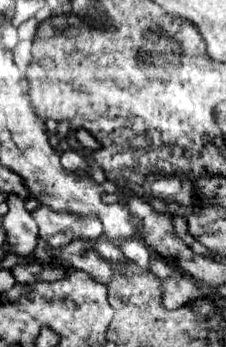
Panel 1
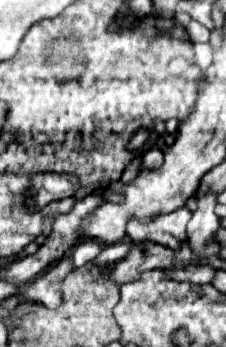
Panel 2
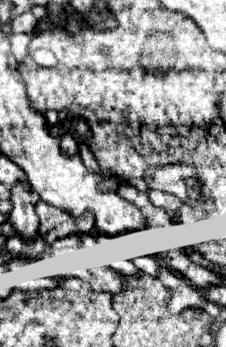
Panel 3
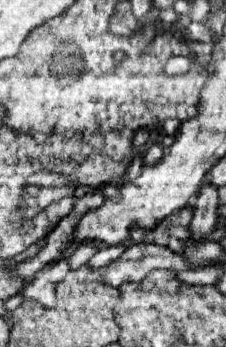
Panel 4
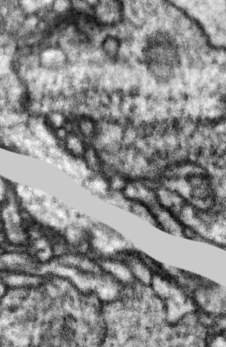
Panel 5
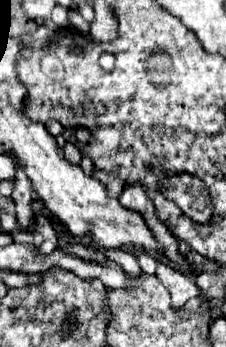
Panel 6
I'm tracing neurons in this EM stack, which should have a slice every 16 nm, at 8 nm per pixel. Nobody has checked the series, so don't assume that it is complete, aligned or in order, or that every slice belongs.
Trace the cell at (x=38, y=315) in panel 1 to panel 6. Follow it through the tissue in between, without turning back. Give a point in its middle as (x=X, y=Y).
(x=52, y=326)

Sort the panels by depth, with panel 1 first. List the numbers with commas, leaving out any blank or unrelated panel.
1, 2, 3, 4, 5, 6

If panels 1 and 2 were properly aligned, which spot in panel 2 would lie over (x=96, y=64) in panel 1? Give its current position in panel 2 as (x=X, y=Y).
(x=126, y=65)

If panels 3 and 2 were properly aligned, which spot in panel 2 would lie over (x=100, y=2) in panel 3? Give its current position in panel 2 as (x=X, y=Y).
(x=123, y=6)

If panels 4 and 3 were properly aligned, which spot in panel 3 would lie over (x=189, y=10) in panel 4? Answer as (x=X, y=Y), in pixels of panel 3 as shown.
(x=33, y=2)

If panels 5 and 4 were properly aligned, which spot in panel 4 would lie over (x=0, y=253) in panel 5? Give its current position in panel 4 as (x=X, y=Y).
(x=222, y=244)

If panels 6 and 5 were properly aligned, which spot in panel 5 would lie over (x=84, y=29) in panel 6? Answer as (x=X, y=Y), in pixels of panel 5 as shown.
(x=88, y=13)

